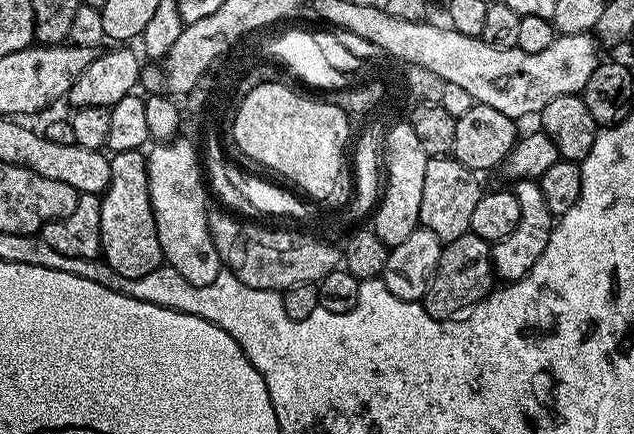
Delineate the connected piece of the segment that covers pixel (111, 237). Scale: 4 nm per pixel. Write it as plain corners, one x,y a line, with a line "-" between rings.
119,150
110,157
111,178
104,194
100,195
99,236
105,265
119,272
121,278
138,278
155,272
163,264
159,248
159,232
151,208
147,184
146,155
141,150

